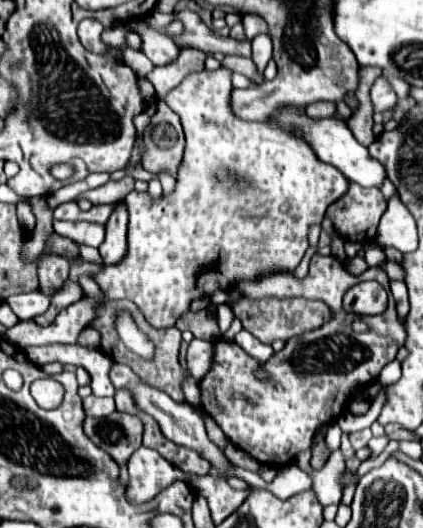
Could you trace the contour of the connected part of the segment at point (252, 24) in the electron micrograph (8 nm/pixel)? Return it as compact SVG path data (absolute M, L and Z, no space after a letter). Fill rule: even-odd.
M243 16L243 26L245 26L245 36L247 36L247 40L253 40L257 34L261 34L261 32L265 32L267 34L267 30L265 30L265 24L261 22L261 18L259 16Z

